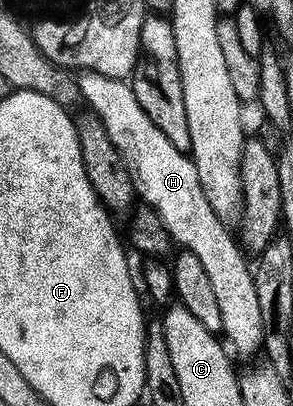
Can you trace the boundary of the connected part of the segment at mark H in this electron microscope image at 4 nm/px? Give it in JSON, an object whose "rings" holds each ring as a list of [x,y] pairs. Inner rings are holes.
{"rings":[[[84,71],[78,74],[77,80],[80,98],[91,104],[90,112],[103,122],[113,147],[117,147],[133,179],[142,204],[150,205],[157,215],[161,215],[176,246],[193,251],[205,266],[205,276],[221,306],[222,336],[226,344],[236,358],[258,354],[263,343],[263,324],[261,307],[257,307],[255,274],[249,261],[247,265],[248,258],[236,234],[217,219],[213,207],[209,207],[209,199],[205,199],[205,191],[201,191],[201,179],[197,179],[197,167],[190,156],[177,151],[177,147],[153,127],[153,119],[141,111],[141,103],[137,103],[137,95],[126,80]]]}

